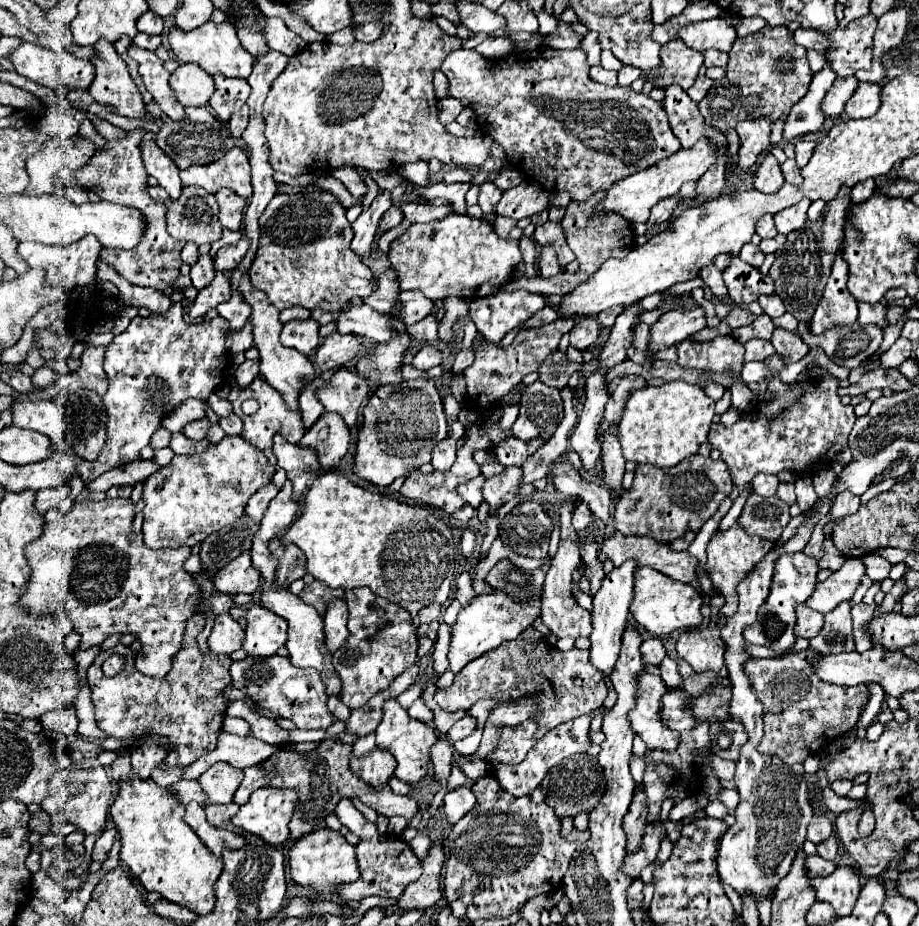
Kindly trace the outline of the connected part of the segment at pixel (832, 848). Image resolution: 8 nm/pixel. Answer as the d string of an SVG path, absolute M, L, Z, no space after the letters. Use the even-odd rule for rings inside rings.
M832 835L832 837L826 839L822 845L818 845L818 855L820 855L822 859L834 861L834 857L836 857L836 849L838 849L838 839Z

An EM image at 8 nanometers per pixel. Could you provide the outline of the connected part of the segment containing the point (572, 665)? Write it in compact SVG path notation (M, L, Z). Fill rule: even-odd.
M534 627L526 629L526 633L520 633L514 641L502 643L498 649L470 661L456 677L454 683L446 689L436 689L434 701L446 709L446 711L470 711L470 707L490 695L502 703L518 703L520 699L532 697L536 693L536 713L530 715L530 719L518 723L516 727L504 727L498 739L498 745L492 753L484 757L490 771L496 769L496 765L516 765L524 761L526 753L534 747L538 739L544 737L546 731L558 727L560 723L568 719L576 719L580 715L594 713L600 703L606 699L606 683L600 673L594 673L594 667L590 665L590 653L582 649L570 649L560 651L552 647Z

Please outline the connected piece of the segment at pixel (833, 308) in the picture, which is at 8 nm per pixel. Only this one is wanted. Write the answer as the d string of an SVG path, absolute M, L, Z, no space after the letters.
M842 247L832 265L832 275L824 287L822 301L810 321L810 333L818 335L836 325L852 325L858 319L858 301L846 289L848 265L842 257Z

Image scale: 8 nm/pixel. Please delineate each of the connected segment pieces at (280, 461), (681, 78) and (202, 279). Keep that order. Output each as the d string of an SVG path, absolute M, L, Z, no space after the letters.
M274 435L272 453L276 457L276 465L286 471L286 477L294 485L292 499L302 501L308 485L320 475L318 461L314 461L314 455L306 453L306 449L298 449L298 445L286 443L286 439L278 435Z
M674 39L660 49L660 67L654 71L644 71L644 77L654 83L654 87L666 89L676 83L684 91L688 91L698 77L698 71L704 63L702 53L684 45L682 39Z
M202 255L200 259L198 259L198 263L196 265L192 265L192 271L190 271L190 279L192 279L192 285L200 291L200 289L204 289L206 285L210 285L212 283L212 279L214 279L214 265L212 265L212 259L210 259L210 255Z

